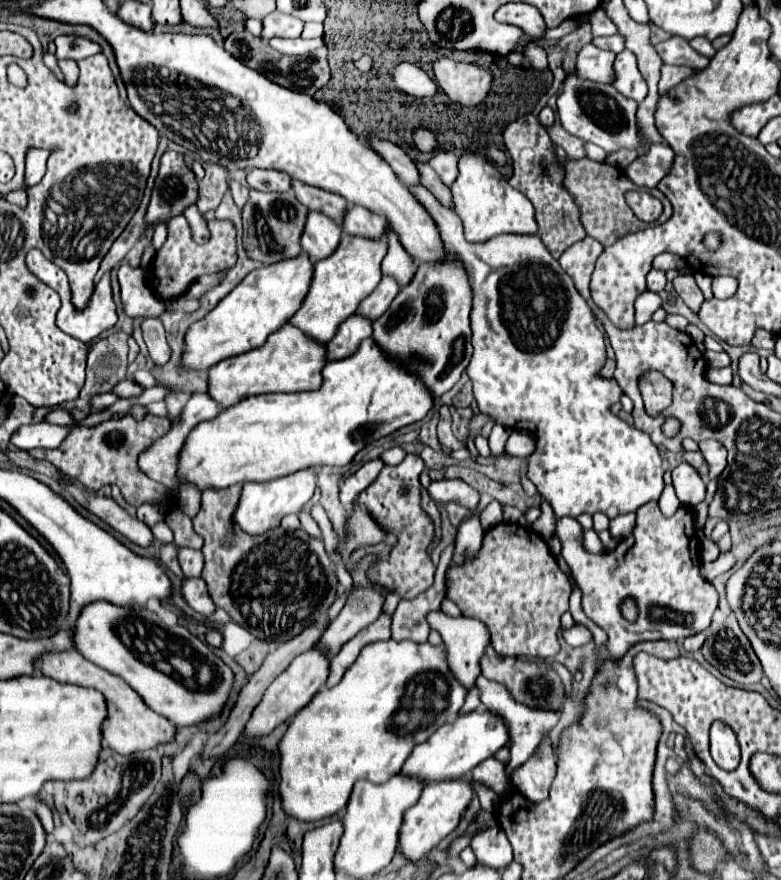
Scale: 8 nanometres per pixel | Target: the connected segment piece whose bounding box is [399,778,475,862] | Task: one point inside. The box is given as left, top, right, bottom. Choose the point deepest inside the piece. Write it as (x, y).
(442, 805)

